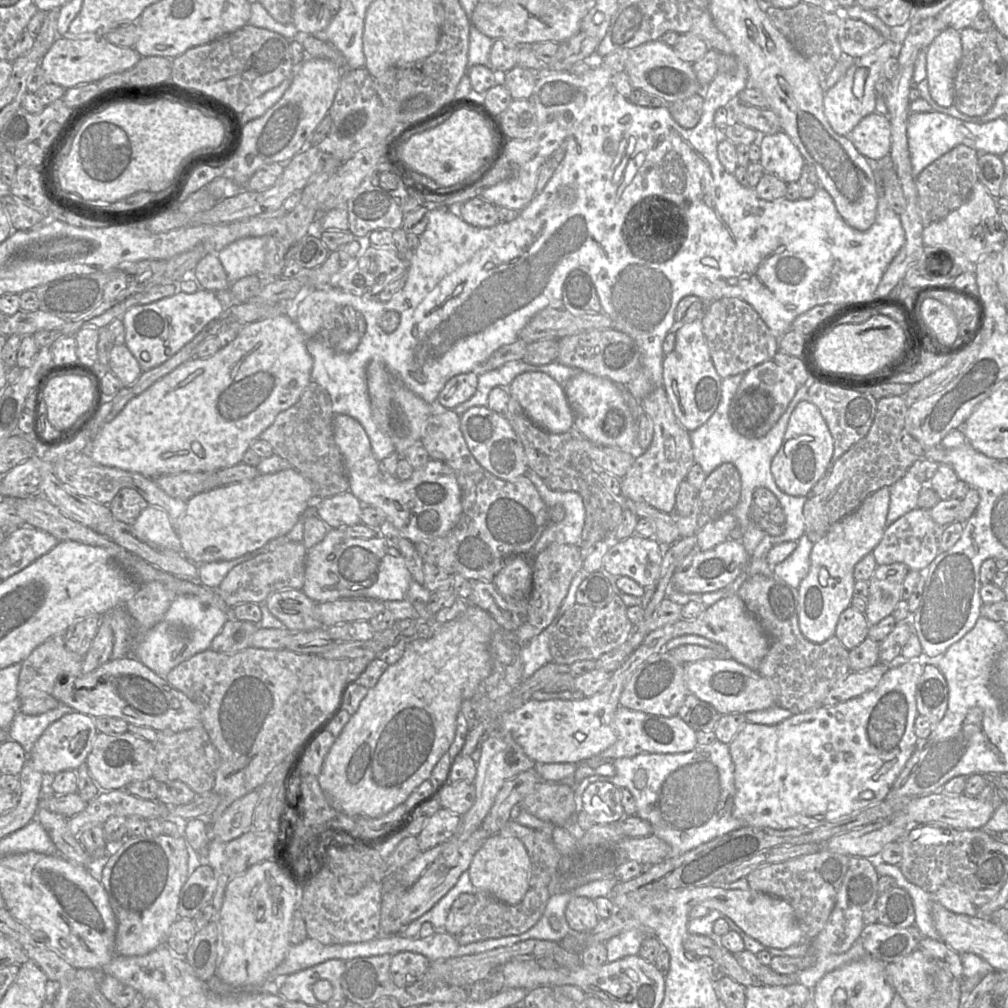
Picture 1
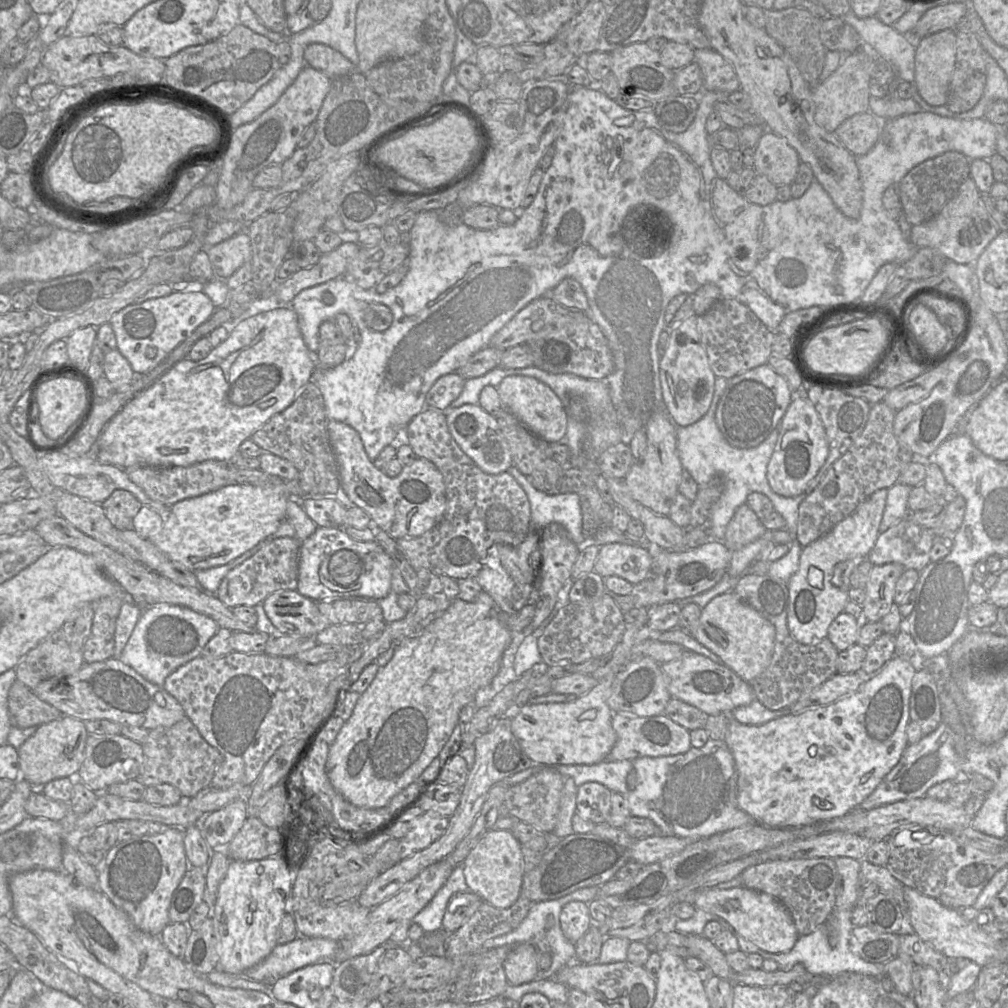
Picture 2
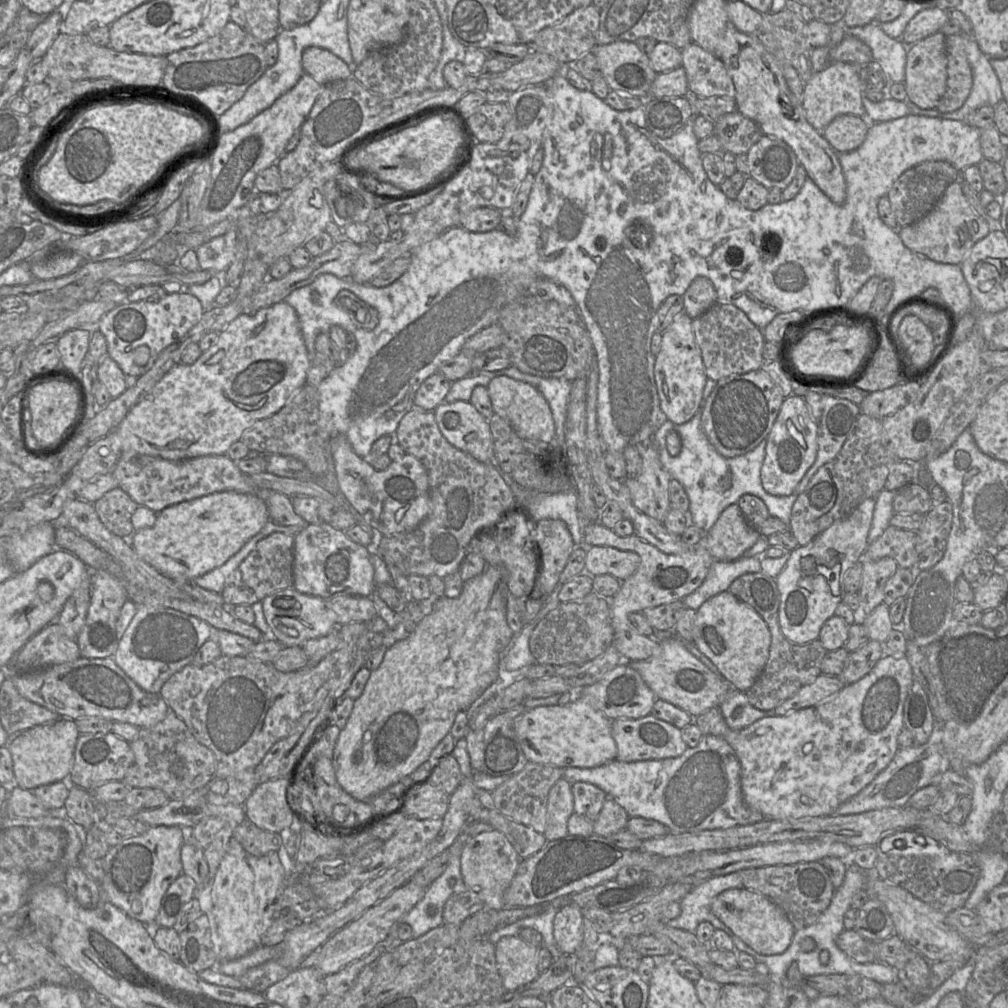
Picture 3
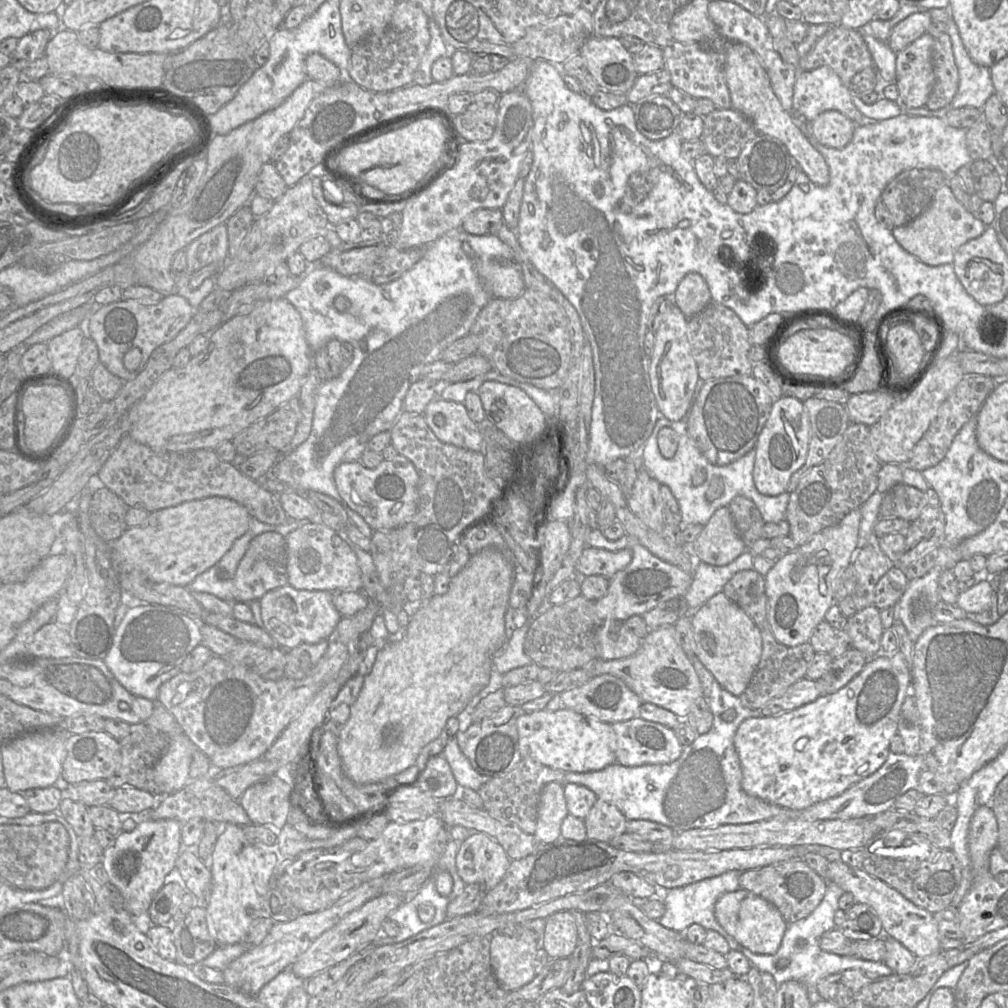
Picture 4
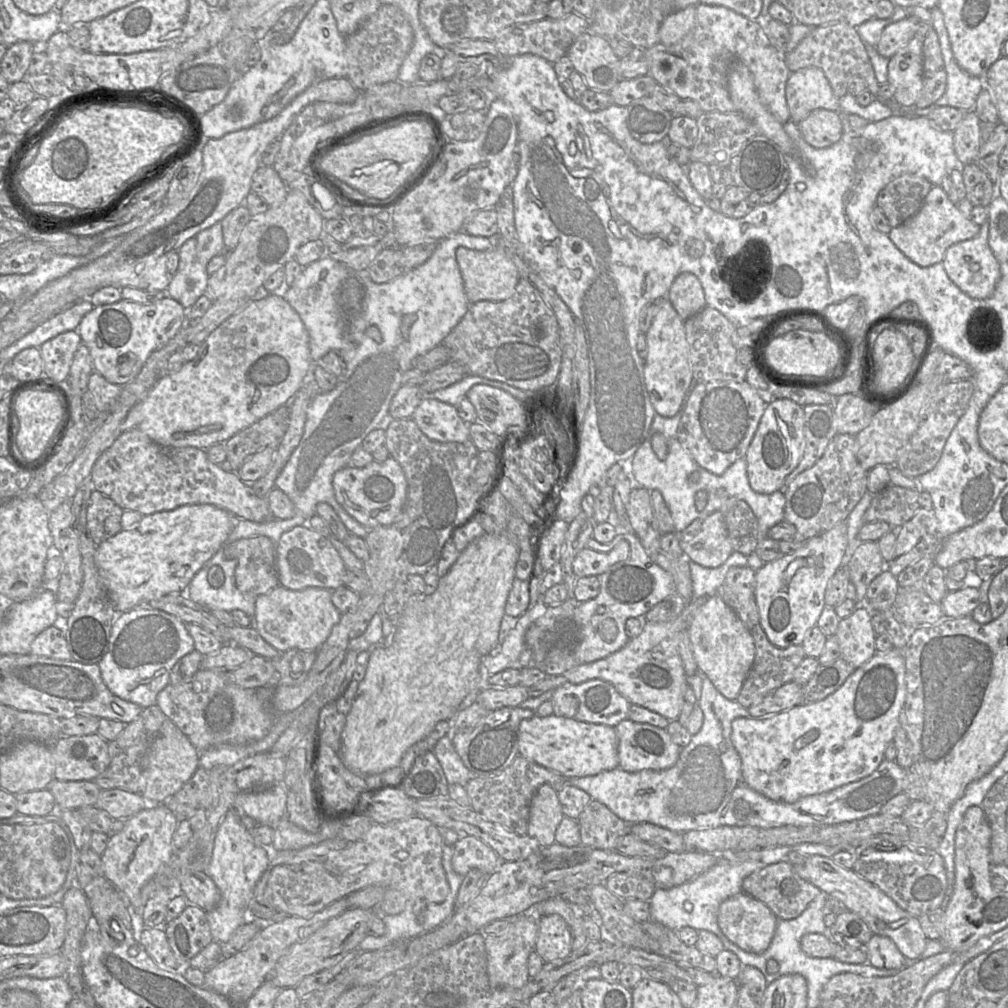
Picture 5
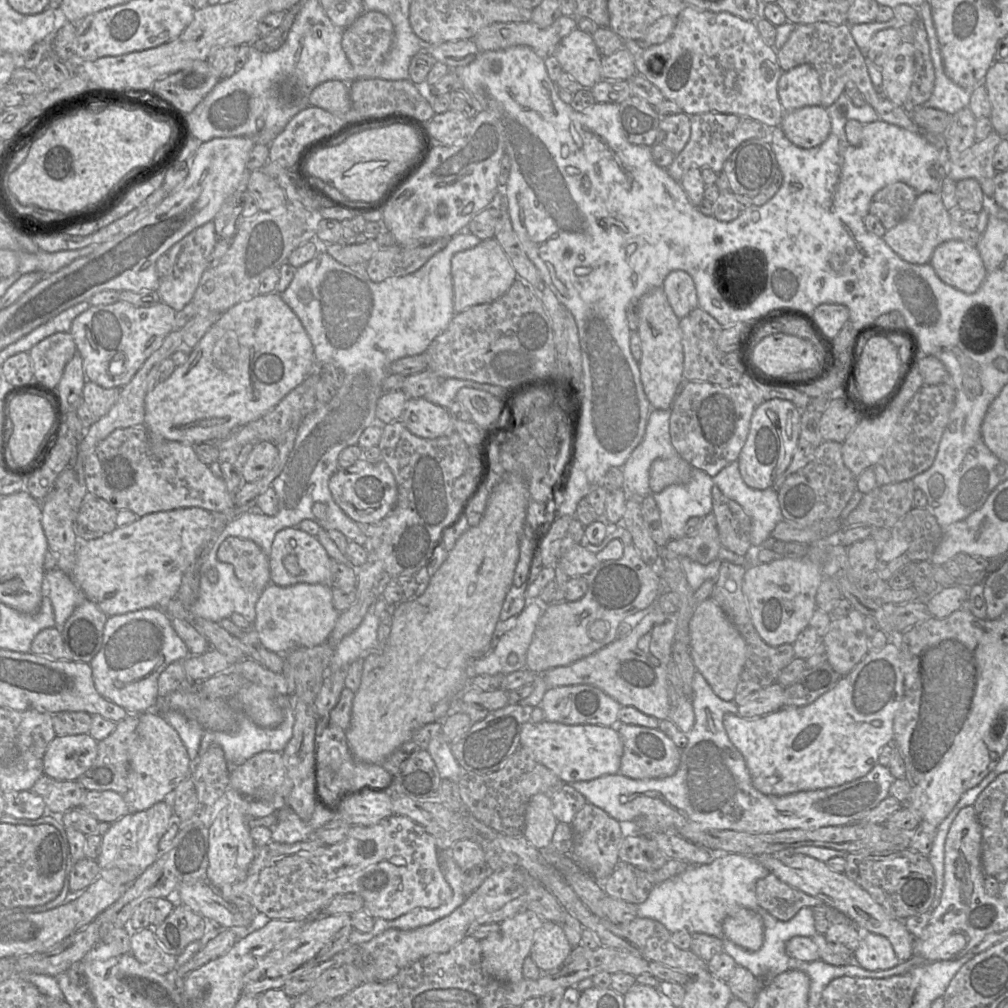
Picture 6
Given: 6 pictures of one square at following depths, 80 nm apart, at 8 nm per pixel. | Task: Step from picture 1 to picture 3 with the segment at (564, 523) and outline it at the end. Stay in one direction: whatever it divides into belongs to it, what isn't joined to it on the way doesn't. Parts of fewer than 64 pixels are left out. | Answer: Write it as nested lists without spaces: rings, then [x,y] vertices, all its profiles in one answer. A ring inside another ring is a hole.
[[[504,474],[505,481],[510,486],[515,499],[525,505],[536,522],[545,519],[562,520],[566,523],[573,542],[584,542],[584,531],[580,527],[577,511],[576,491],[557,494],[535,494],[529,488],[524,488]]]

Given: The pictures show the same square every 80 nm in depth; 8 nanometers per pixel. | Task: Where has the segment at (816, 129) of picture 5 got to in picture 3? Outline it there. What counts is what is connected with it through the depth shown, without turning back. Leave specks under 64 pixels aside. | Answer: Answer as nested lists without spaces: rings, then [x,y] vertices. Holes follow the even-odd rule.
[[[842,114],[835,117],[821,132],[835,151],[849,152],[864,142],[870,125],[867,117]]]

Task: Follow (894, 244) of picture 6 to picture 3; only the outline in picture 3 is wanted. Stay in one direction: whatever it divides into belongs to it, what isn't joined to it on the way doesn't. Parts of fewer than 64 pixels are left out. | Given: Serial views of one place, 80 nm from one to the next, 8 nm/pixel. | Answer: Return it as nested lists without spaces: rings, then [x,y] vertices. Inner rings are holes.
[[[960,181],[948,185],[927,215],[911,225],[897,228],[902,242],[913,252],[935,262],[958,265],[971,248],[990,231],[990,223],[970,205],[963,194]]]

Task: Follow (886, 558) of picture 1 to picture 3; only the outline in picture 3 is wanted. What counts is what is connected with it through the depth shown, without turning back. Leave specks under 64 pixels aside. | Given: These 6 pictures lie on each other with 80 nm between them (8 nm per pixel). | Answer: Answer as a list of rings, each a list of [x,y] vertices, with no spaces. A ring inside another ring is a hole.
[[[889,526],[874,542],[868,545],[865,556],[870,560],[891,557],[899,567],[915,566],[919,553],[916,550],[916,531]]]

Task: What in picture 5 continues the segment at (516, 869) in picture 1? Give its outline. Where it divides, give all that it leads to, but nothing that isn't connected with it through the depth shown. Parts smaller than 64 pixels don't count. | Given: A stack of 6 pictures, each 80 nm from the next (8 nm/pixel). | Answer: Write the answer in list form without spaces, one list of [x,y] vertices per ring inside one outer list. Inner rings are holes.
[[[465,835],[453,845],[452,865],[455,872],[462,877],[472,869],[492,875],[502,862],[490,846],[475,836]]]

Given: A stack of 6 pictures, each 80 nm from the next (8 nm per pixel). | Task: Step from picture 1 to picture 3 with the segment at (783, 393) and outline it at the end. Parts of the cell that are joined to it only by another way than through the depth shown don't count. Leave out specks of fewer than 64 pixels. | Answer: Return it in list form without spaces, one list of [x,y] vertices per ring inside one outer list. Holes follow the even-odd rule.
[[[762,369],[720,378],[702,404],[702,430],[723,457],[746,454],[767,438],[784,399],[781,388]]]

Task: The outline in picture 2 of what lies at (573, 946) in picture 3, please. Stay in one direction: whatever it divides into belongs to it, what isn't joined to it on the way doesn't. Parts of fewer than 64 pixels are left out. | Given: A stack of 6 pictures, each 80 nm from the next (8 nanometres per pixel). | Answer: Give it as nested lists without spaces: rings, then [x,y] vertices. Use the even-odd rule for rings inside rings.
[[[571,901],[564,905],[559,915],[564,936],[576,944],[593,924],[588,903]]]

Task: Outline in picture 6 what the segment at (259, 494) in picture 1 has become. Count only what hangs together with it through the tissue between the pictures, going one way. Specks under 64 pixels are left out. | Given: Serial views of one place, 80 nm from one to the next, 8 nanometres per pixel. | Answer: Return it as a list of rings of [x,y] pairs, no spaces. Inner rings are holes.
[[[191,507],[148,514],[130,525],[117,527],[101,538],[80,542],[72,579],[85,597],[108,617],[144,608],[164,609],[166,603],[175,598],[185,571],[194,563],[202,549],[214,545],[213,512],[215,511]]]

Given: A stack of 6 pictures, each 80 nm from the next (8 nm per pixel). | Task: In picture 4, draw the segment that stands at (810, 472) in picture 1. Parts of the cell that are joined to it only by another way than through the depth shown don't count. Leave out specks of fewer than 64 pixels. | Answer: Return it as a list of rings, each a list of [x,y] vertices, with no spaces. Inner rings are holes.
[[[790,396],[775,399],[754,448],[753,479],[761,494],[777,496],[787,490],[792,474],[806,461],[809,440],[810,420],[803,402]]]

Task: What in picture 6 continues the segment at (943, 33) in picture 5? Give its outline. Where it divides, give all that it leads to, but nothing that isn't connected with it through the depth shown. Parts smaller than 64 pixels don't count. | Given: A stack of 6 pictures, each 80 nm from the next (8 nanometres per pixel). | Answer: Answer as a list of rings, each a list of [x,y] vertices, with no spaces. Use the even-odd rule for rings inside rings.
[[[929,1],[924,2],[919,7],[919,19],[927,33],[930,55],[935,72],[933,93],[920,107],[935,108],[952,115],[962,108],[968,107],[973,90],[967,90],[958,86],[945,73],[944,62]]]

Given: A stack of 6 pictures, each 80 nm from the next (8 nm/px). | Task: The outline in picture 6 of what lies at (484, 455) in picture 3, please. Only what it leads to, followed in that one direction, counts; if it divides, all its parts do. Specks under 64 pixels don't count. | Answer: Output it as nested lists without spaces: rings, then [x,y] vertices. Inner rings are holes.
[[[409,398],[400,420],[414,435],[435,439],[454,432],[448,409],[425,398]]]

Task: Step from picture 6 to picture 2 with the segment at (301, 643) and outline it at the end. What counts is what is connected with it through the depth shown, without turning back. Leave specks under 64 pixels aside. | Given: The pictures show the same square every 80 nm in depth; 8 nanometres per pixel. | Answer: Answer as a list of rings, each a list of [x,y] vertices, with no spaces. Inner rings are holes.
[[[297,590],[277,591],[264,600],[263,606],[271,623],[283,635],[315,637],[330,626],[327,618],[320,613],[317,602],[301,595]]]

